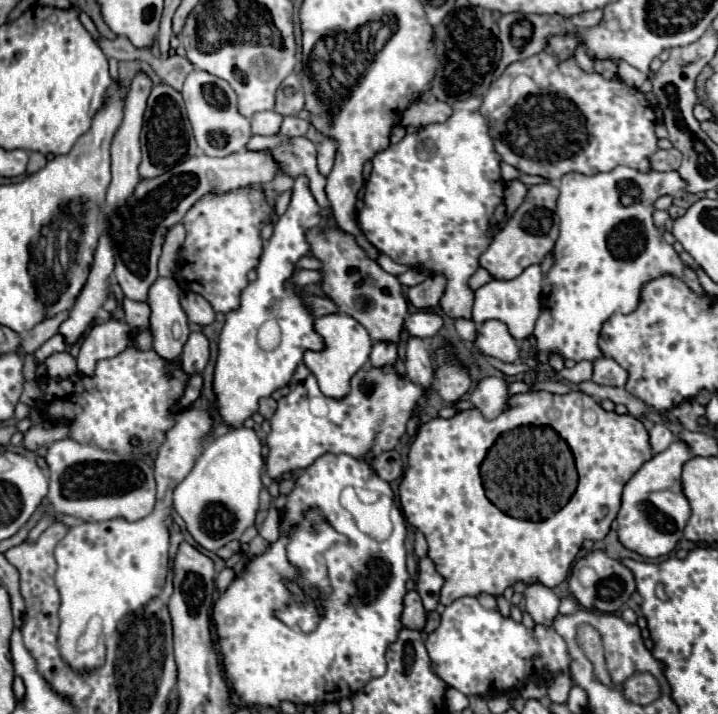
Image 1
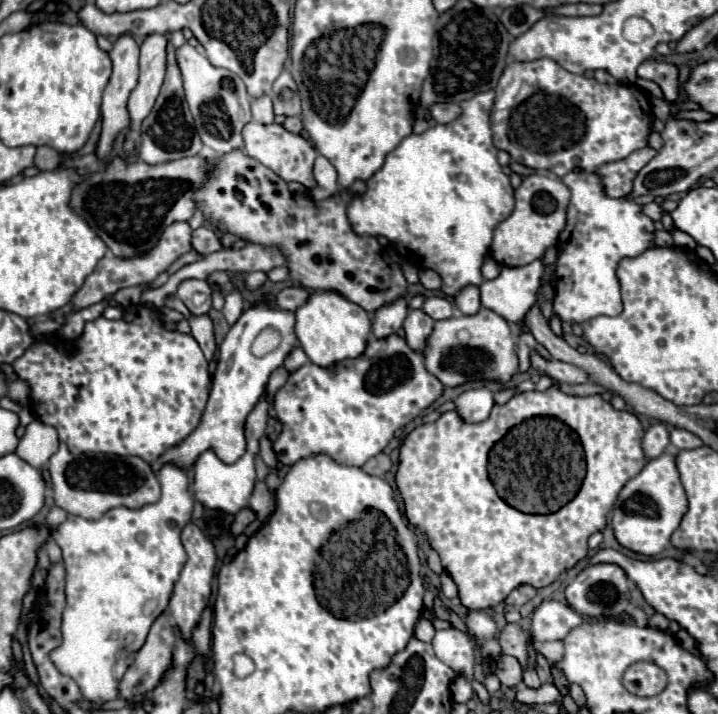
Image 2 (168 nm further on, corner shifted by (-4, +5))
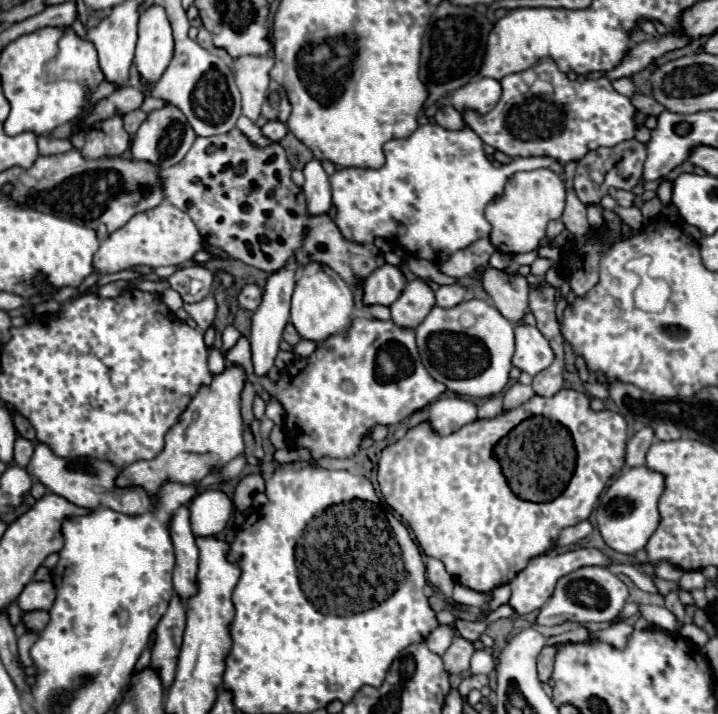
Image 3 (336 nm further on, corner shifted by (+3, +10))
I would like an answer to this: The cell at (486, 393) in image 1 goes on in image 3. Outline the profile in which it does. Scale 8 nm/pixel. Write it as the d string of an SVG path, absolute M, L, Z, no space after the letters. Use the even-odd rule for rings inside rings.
M444 395L430 403L428 411L428 421L440 435L458 431L460 427L478 419L478 405L462 395Z

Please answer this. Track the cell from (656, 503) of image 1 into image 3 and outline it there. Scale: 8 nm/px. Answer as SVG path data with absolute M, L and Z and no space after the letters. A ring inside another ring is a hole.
M646 465L628 467L600 495L596 521L598 521L598 529L600 529L608 547L612 547L620 553L628 553L628 555L634 555L636 551L646 547L650 535L656 531L656 527L660 523L658 499L664 491L664 481L666 479L662 473L652 471Z

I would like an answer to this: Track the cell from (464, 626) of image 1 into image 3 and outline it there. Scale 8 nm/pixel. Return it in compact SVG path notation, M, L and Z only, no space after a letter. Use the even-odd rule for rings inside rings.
M438 625L426 639L426 645L432 653L436 655L444 655L444 651L454 643L456 639L456 633L450 625Z

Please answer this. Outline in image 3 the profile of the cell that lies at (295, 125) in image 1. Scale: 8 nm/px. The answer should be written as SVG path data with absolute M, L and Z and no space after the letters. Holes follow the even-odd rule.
M268 121L264 127L262 127L262 133L272 139L272 141L280 141L286 133L288 133L288 127L282 123L282 121Z

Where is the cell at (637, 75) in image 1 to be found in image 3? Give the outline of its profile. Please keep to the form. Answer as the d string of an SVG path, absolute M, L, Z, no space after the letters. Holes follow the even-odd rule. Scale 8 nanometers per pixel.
M624 77L621 79L614 80L612 86L618 93L623 94L629 98L634 94L634 85L630 77Z

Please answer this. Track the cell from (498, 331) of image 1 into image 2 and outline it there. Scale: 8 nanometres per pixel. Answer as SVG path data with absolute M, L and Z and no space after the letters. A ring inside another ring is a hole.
M481 308L473 316L453 316L437 320L427 346L423 350L427 370L443 382L443 386L455 388L473 380L495 380L507 384L519 370L519 358L511 328L503 316L489 308Z

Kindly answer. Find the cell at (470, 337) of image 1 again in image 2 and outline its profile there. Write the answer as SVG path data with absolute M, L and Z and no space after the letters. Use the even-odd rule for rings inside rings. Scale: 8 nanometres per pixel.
M465 286L455 294L455 304L463 314L477 314L481 308L479 286Z

